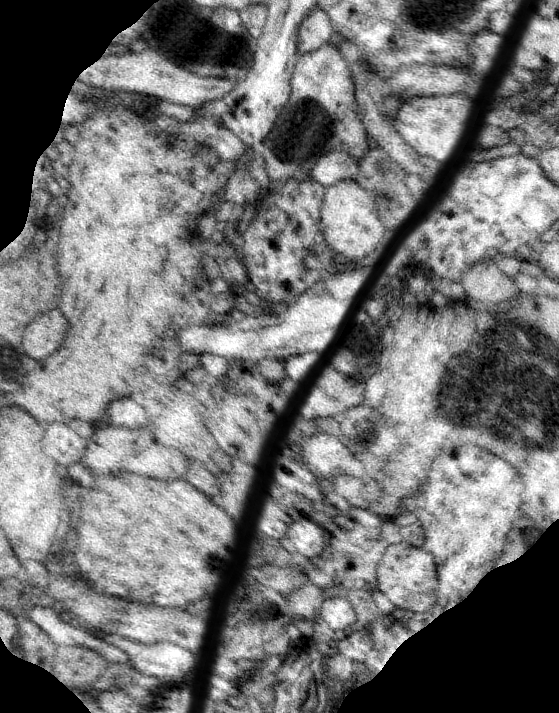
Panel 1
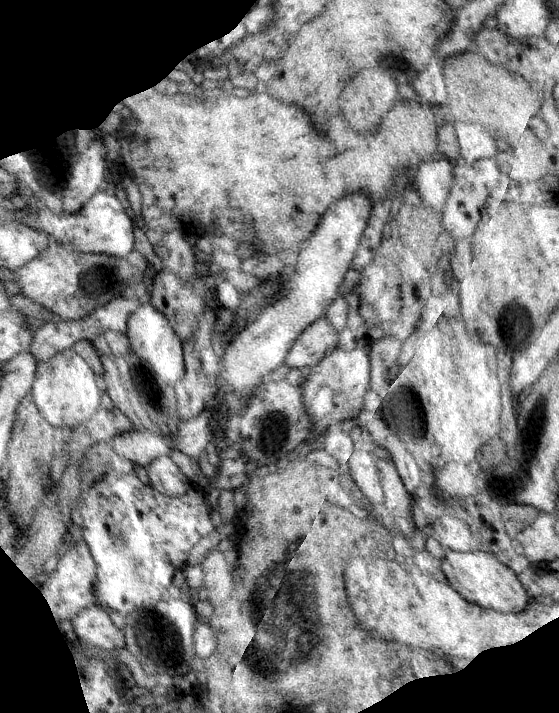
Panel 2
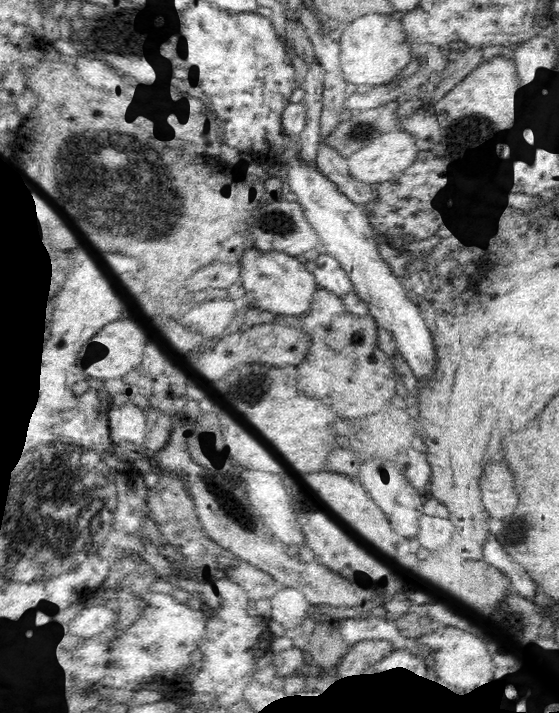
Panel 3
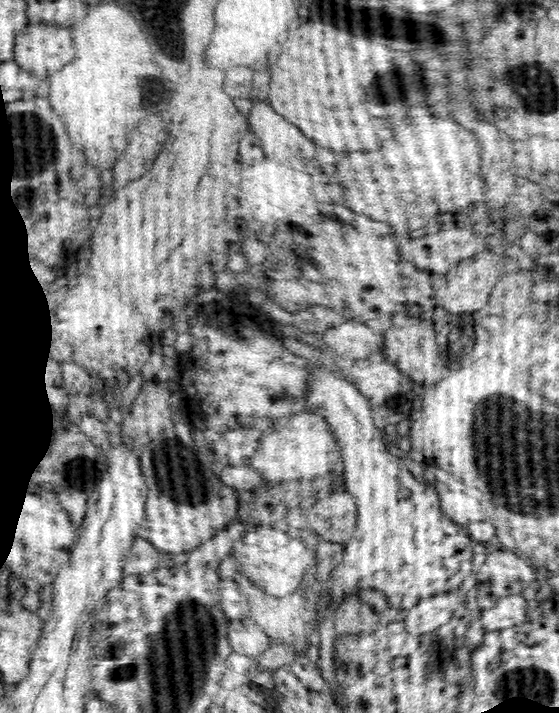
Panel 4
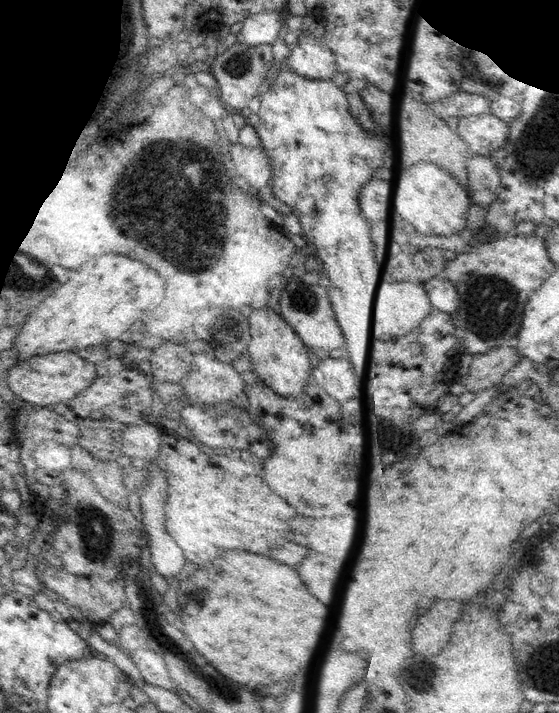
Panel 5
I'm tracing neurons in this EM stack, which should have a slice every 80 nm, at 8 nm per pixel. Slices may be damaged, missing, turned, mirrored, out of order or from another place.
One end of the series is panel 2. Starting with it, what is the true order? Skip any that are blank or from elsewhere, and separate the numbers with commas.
2, 3, 1, 5, 4

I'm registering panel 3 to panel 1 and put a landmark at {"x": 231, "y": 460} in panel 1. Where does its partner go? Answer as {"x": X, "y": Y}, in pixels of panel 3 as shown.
{"x": 336, "y": 418}

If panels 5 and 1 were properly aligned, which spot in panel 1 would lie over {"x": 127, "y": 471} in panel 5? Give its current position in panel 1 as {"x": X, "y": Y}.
{"x": 291, "y": 562}

